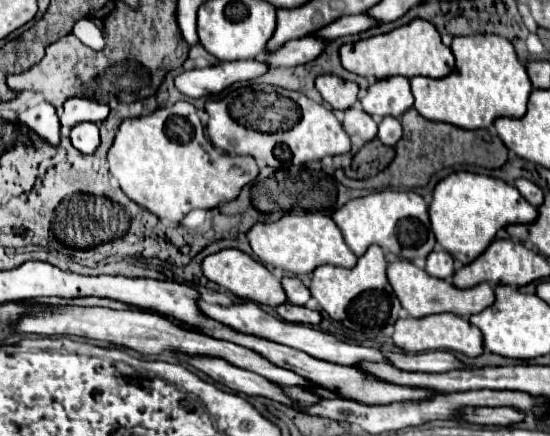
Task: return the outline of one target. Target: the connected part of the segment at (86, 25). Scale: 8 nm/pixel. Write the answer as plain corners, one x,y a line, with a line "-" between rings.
83,18
83,20
77,20
75,26
73,26
73,34
89,48
93,50
101,50
103,48
103,32
89,20
89,18

